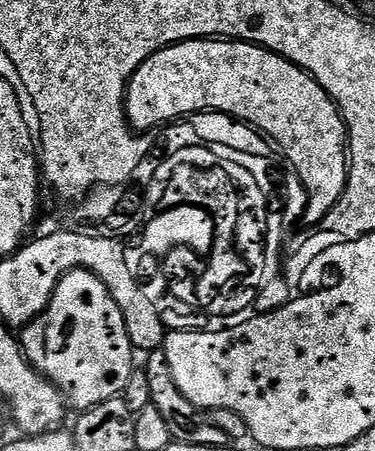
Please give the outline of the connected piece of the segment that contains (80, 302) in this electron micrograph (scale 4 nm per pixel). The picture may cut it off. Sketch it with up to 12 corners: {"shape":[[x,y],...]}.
{"shape":[[72,271],[23,327],[28,364],[77,412],[123,396],[124,314]]}

